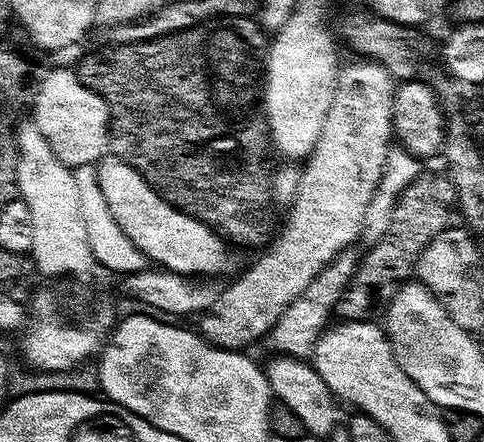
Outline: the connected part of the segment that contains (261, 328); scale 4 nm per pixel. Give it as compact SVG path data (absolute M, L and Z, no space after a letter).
M358 59L355 61L355 65L343 64L338 70L338 83L334 86L334 98L328 107L328 115L324 119L324 127L316 139L314 150L305 158L304 164L306 164L306 170L301 170L298 178L298 189L295 191L295 201L291 203L288 212L285 214L284 218L286 218L286 222L283 223L282 231L279 233L278 238L276 238L276 235L273 240L259 252L263 253L251 263L250 267L240 277L236 278L226 290L223 291L222 289L221 292L217 294L215 301L209 309L201 314L202 329L200 328L200 333L210 344L219 345L221 349L246 351L249 350L248 347L253 341L258 341L261 337L263 340L263 338L269 334L270 330L274 328L274 324L280 319L280 315L284 315L286 308L309 287L312 283L312 279L316 279L316 275L320 275L320 271L326 268L335 257L339 256L339 254L345 250L342 248L344 248L345 245L352 244L363 232L362 216L365 213L365 208L369 206L369 201L372 199L374 192L377 191L381 172L384 171L385 159L392 148L392 120L394 118L394 91L396 81L391 77L389 71L378 64L377 61L367 59Z

